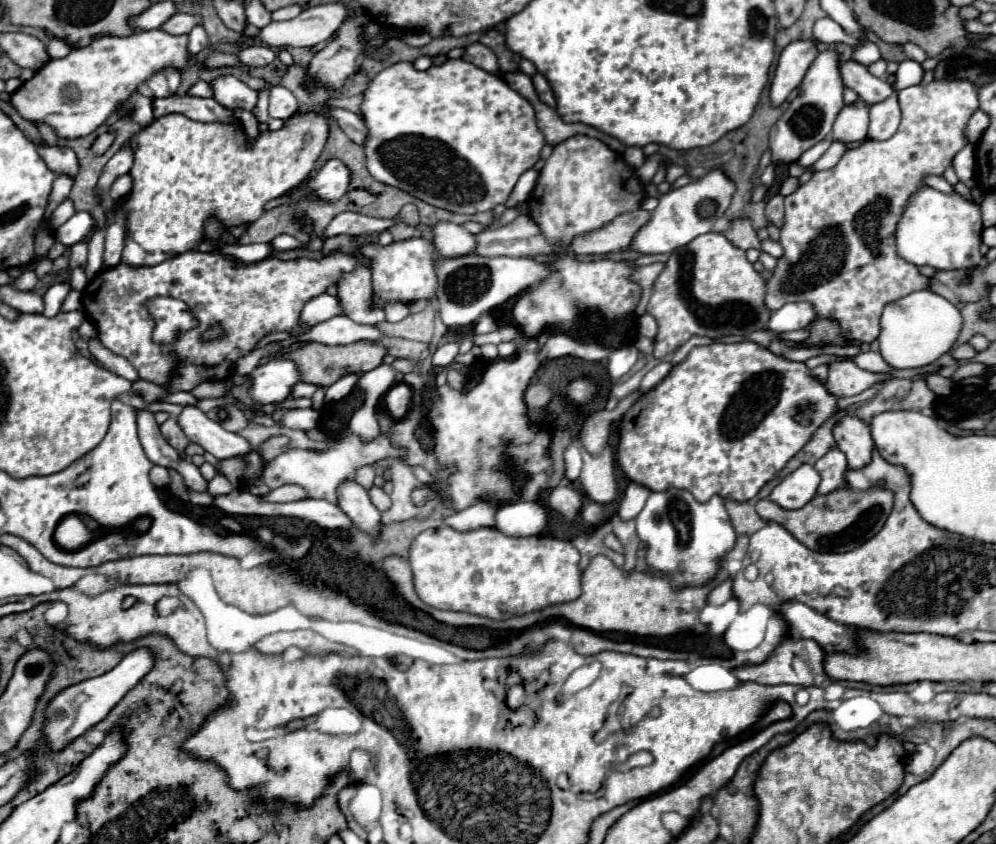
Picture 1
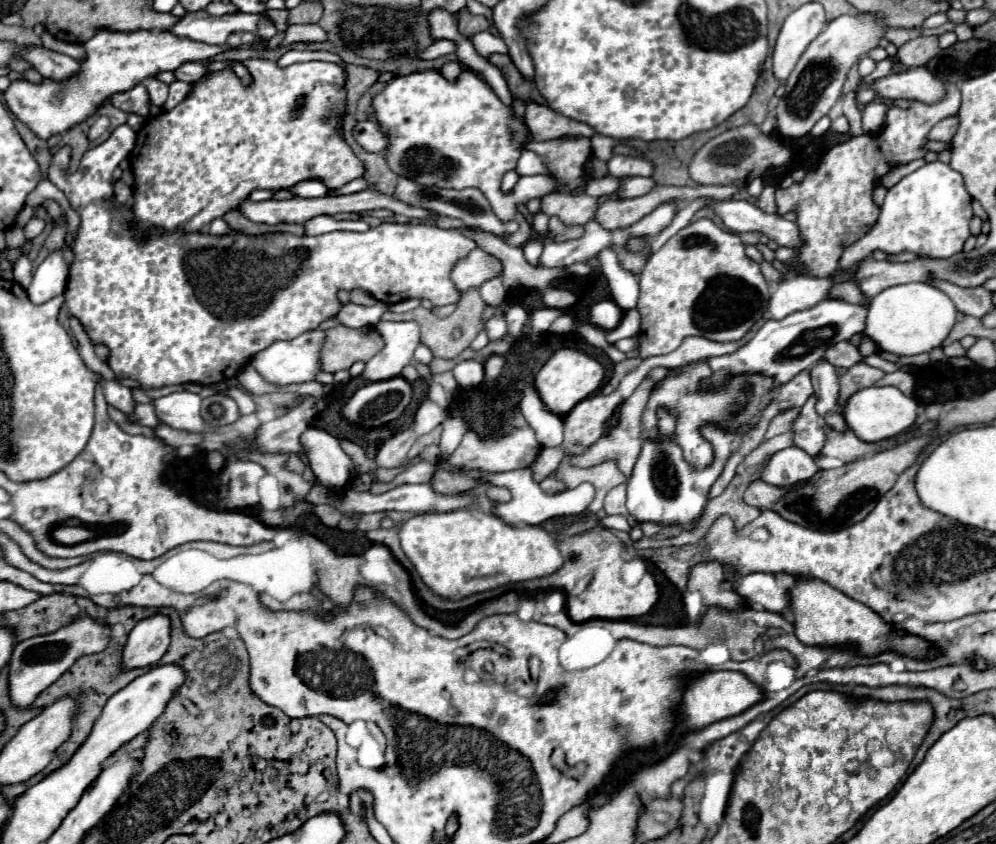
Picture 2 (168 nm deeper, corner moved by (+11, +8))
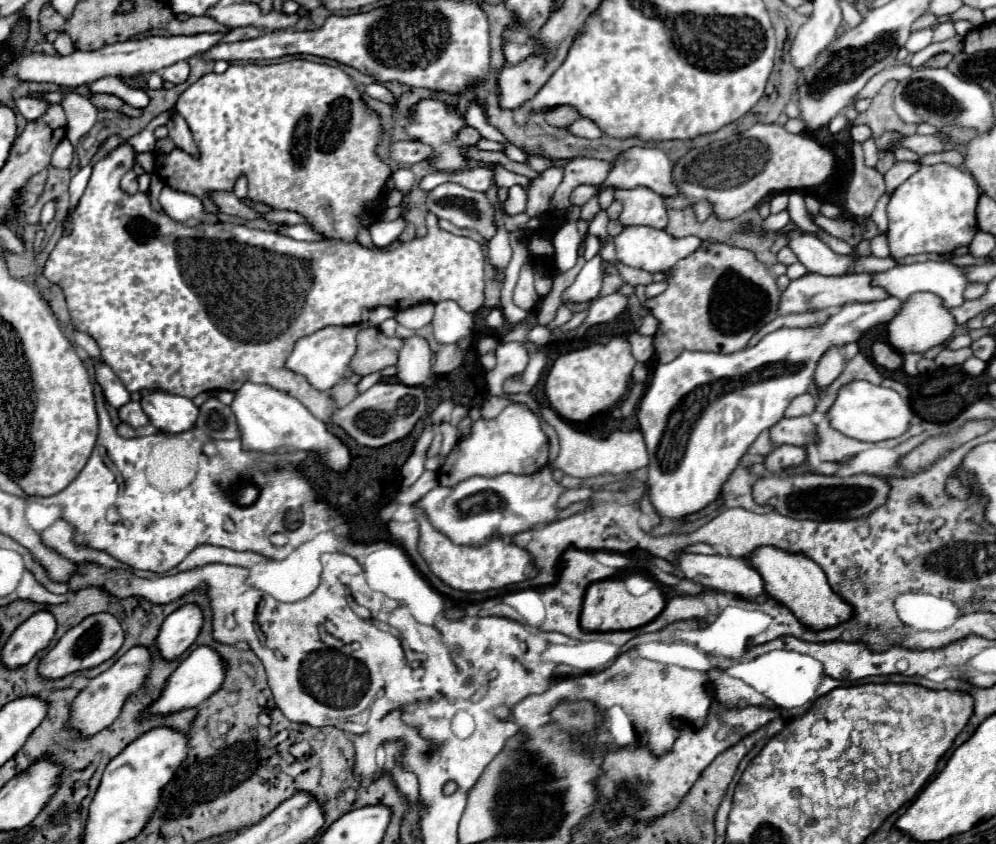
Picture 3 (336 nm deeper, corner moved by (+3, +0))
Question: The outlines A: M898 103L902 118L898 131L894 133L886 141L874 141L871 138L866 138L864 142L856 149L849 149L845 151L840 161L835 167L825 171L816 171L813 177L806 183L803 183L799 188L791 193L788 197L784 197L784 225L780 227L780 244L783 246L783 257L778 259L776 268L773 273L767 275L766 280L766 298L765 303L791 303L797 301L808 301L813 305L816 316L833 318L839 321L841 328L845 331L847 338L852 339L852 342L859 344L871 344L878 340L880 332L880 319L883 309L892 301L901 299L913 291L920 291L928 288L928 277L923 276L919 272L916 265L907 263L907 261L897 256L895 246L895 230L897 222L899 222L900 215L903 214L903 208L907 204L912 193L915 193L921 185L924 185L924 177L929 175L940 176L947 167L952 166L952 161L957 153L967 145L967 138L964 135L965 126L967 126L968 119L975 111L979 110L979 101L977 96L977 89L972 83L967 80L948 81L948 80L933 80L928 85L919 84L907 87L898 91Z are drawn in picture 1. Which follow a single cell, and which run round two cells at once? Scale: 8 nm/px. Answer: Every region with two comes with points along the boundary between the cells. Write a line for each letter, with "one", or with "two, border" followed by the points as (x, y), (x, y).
A: one

